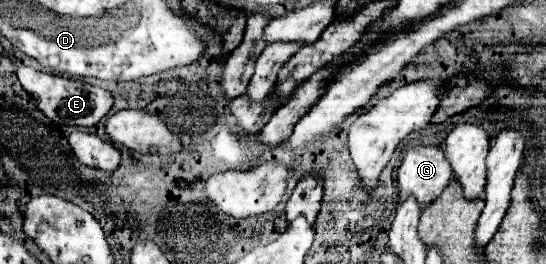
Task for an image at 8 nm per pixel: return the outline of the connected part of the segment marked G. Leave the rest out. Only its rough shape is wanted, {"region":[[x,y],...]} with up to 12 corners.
{"region":[[412,146],[400,194],[426,206],[452,180],[440,146]]}

